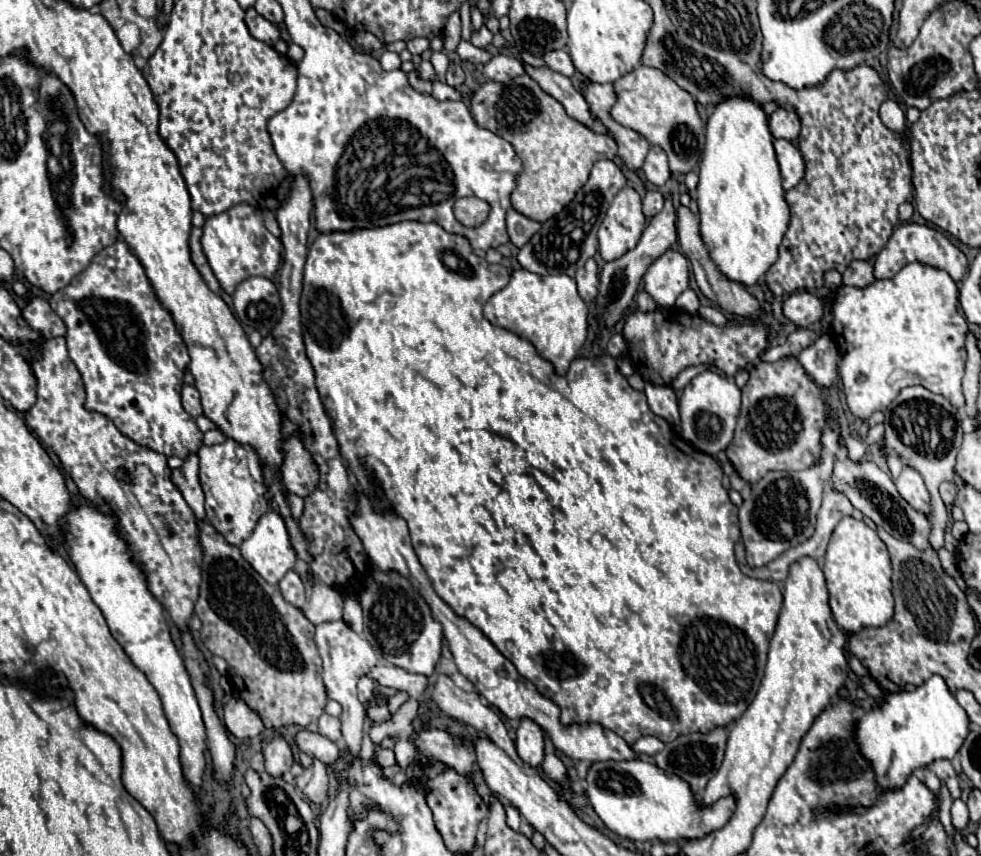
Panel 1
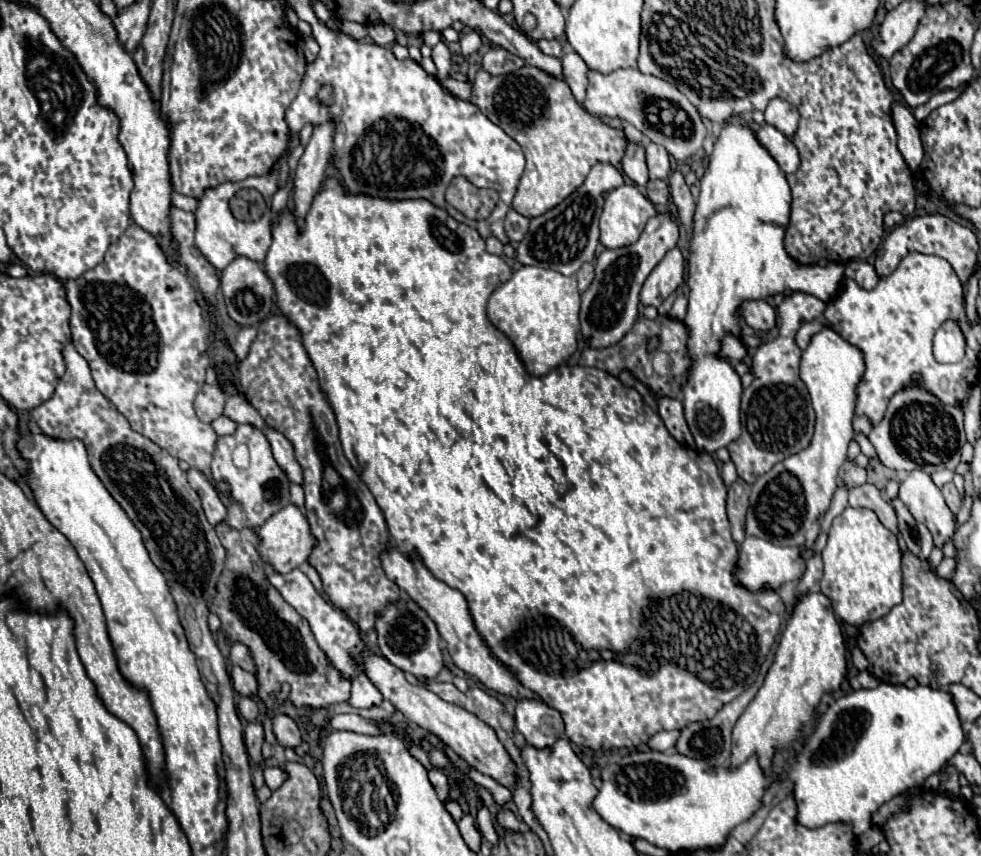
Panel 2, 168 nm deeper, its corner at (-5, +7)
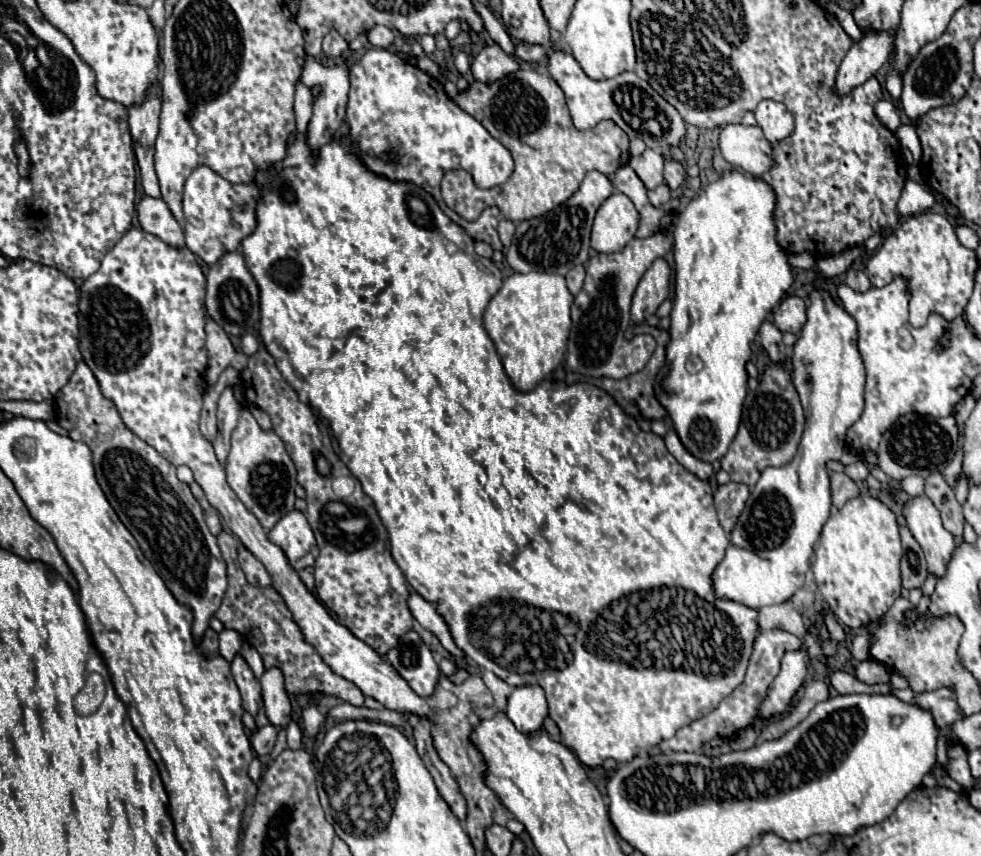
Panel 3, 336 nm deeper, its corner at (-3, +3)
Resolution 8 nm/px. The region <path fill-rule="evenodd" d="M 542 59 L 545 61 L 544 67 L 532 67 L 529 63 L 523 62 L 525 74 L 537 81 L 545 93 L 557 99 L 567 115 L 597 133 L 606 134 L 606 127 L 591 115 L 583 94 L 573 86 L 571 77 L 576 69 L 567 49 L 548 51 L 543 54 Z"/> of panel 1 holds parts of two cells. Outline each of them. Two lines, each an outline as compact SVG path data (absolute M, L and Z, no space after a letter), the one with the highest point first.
M567 49L548 51L543 54L542 59L545 61L546 67L549 67L552 71L558 71L559 74L563 74L566 77L571 78L576 72Z
M522 63L525 74L537 81L539 87L563 105L567 115L587 125L597 133L606 134L606 127L597 118L591 115L589 105L583 98L583 94L573 86L571 78L558 71L552 71L549 67L532 67L529 63Z

